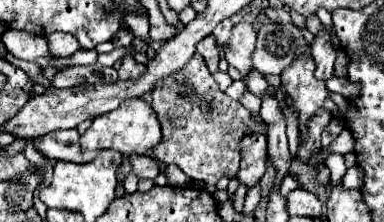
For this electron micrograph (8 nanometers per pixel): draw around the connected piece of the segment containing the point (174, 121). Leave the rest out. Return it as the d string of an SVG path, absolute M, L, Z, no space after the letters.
M195 53L195 57L179 71L167 77L167 81L159 81L153 89L153 109L157 111L163 139L153 149L153 159L159 163L175 163L187 177L195 181L205 181L205 189L215 193L215 185L221 177L235 177L239 171L239 137L243 133L265 133L265 125L257 125L247 113L247 109L227 97L213 75L209 73L205 59Z

